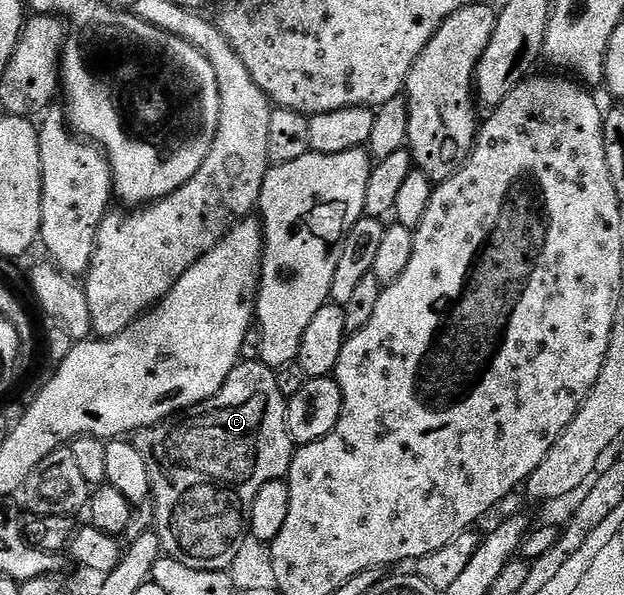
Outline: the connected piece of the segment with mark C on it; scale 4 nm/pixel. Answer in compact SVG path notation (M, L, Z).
M242 361L211 399L205 399L189 413L165 425L148 427L133 436L136 449L144 455L144 461L148 461L154 504L153 530L158 532L163 552L169 558L191 569L229 571L241 540L248 535L246 512L256 501L256 493L260 493L264 485L286 479L290 474L296 445L288 433L286 400L277 384L275 368L261 361Z

